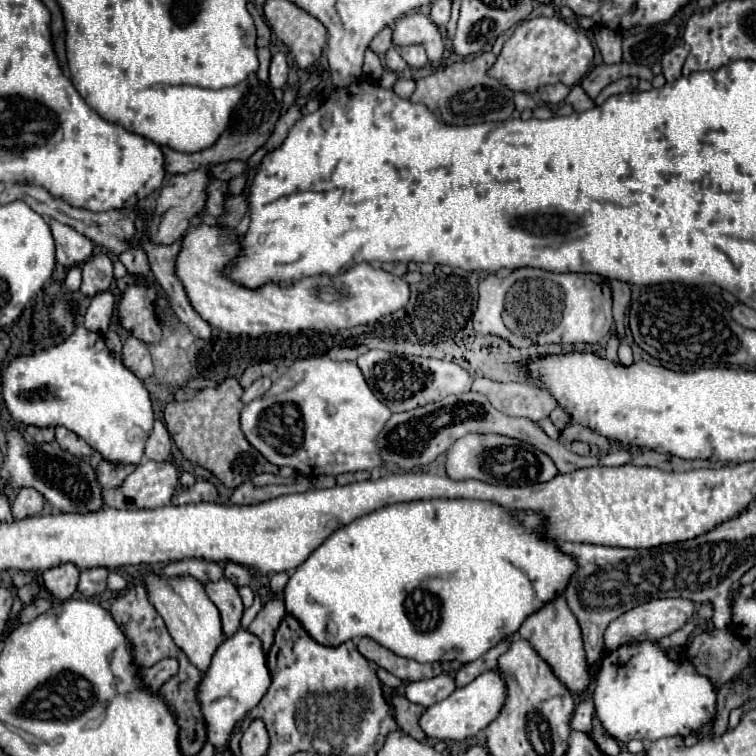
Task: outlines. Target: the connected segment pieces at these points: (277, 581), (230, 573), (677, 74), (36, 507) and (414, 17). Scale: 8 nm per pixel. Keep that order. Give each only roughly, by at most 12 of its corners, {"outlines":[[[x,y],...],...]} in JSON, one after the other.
{"outlines":[[[285,572],[271,576],[269,587],[279,596],[289,576]],[[226,563],[224,575],[236,585],[250,583],[250,569]],[[678,45],[662,57],[666,81],[682,77],[688,57],[686,45]],[[26,487],[12,503],[14,519],[42,513],[44,497]],[[422,13],[394,21],[392,45],[422,45],[430,63],[444,51],[440,29]]]}

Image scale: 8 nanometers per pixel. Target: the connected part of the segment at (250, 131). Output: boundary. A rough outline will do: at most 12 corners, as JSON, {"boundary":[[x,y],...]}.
{"boundary":[[270,51],[228,129],[198,153],[162,147],[166,173],[246,161],[270,137],[282,91],[268,81]]}

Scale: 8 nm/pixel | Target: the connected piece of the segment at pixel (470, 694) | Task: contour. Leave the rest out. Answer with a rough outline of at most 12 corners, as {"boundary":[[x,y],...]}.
{"boundary":[[496,669],[428,707],[430,739],[474,737],[500,711]]}

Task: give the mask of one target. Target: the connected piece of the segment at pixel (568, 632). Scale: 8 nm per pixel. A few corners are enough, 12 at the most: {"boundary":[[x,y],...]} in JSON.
{"boundary":[[558,593],[518,633],[572,693],[586,691],[580,627]]}

